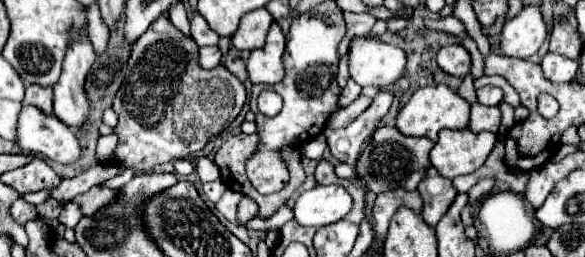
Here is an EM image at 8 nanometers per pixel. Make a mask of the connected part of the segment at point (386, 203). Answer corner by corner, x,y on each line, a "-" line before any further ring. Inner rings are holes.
395,187
377,195
373,207
373,219
375,219
375,231
381,239
385,239
389,221
399,207
411,207
413,211
419,213
423,207
419,191
407,191
403,187

